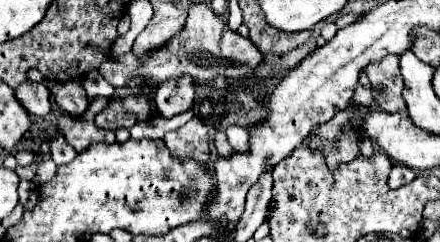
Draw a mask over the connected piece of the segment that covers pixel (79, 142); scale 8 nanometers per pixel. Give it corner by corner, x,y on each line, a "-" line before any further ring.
73,117
59,119
59,129
63,137
77,149
77,153
85,151
93,143
115,143
115,133
111,129
101,129
89,121
77,121

